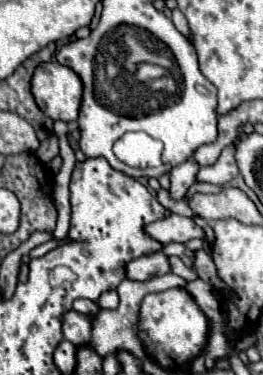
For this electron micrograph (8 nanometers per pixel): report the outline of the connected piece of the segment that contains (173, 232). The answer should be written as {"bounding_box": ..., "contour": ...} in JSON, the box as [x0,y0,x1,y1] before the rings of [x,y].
{"bounding_box":[144,213,204,245],"contour":[[[174,213],[160,219],[160,221],[144,225],[144,233],[148,233],[148,237],[152,237],[154,241],[158,241],[162,245],[188,243],[190,239],[204,237],[204,231],[192,219],[182,217],[182,215],[174,215]]]}

